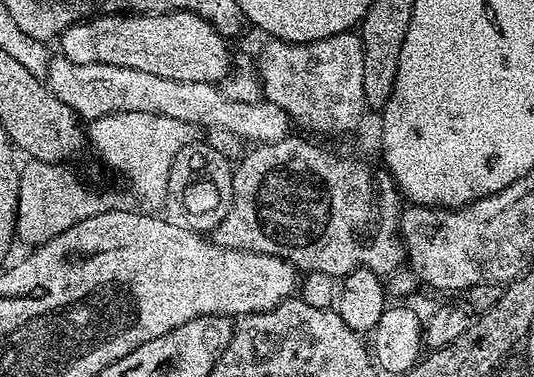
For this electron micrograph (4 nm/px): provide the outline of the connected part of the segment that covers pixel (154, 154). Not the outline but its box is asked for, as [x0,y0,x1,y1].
[16,113,202,247]

